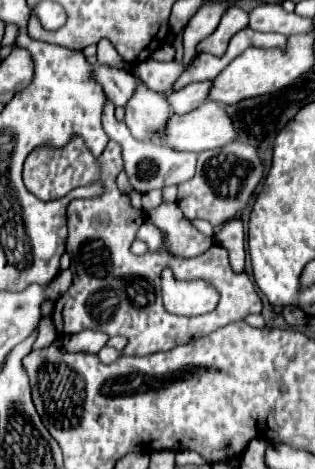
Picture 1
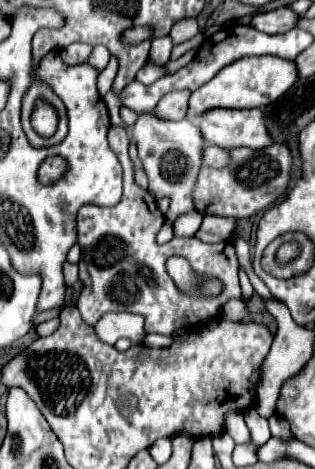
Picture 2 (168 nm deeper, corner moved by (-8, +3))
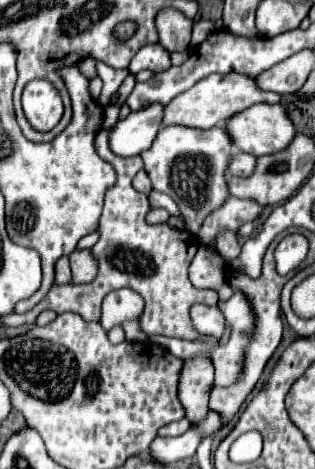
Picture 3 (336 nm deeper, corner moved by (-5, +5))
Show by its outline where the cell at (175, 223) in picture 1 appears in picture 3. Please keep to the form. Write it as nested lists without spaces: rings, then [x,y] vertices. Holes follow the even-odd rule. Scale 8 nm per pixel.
[[[231,196],[221,208],[217,208],[211,216],[207,216],[197,238],[203,246],[207,246],[211,240],[215,240],[219,230],[227,228],[227,230],[237,232],[241,228],[241,224],[255,220],[263,210],[265,210],[265,206],[261,206],[249,198],[233,198]]]

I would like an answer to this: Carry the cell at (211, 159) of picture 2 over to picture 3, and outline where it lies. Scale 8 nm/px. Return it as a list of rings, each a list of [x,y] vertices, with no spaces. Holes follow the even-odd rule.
[[[237,152],[235,158],[231,160],[229,174],[233,174],[233,176],[249,176],[249,174],[253,174],[253,162],[255,162],[255,158],[251,154]]]

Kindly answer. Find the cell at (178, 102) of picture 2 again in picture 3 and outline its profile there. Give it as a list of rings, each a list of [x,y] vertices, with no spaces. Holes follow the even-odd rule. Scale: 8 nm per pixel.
[[[153,104],[139,112],[131,112],[125,120],[119,120],[109,132],[109,148],[117,156],[139,156],[149,150],[153,138],[161,128],[163,106]]]

